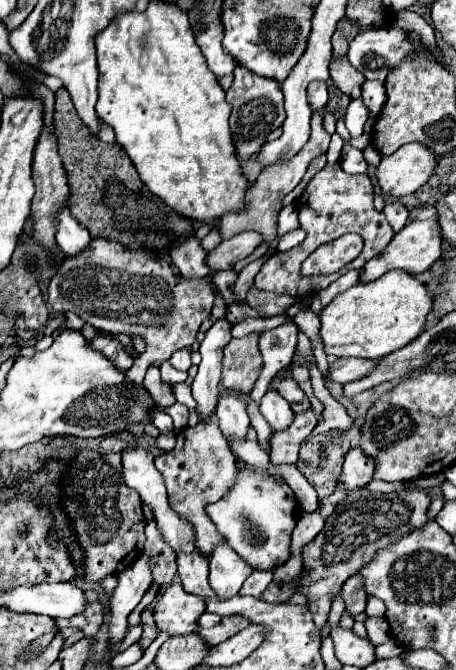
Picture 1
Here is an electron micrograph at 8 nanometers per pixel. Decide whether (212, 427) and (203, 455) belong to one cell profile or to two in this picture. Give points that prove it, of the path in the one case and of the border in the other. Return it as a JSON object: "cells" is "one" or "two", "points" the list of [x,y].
{"cells":"one","points":[[206,441]]}

